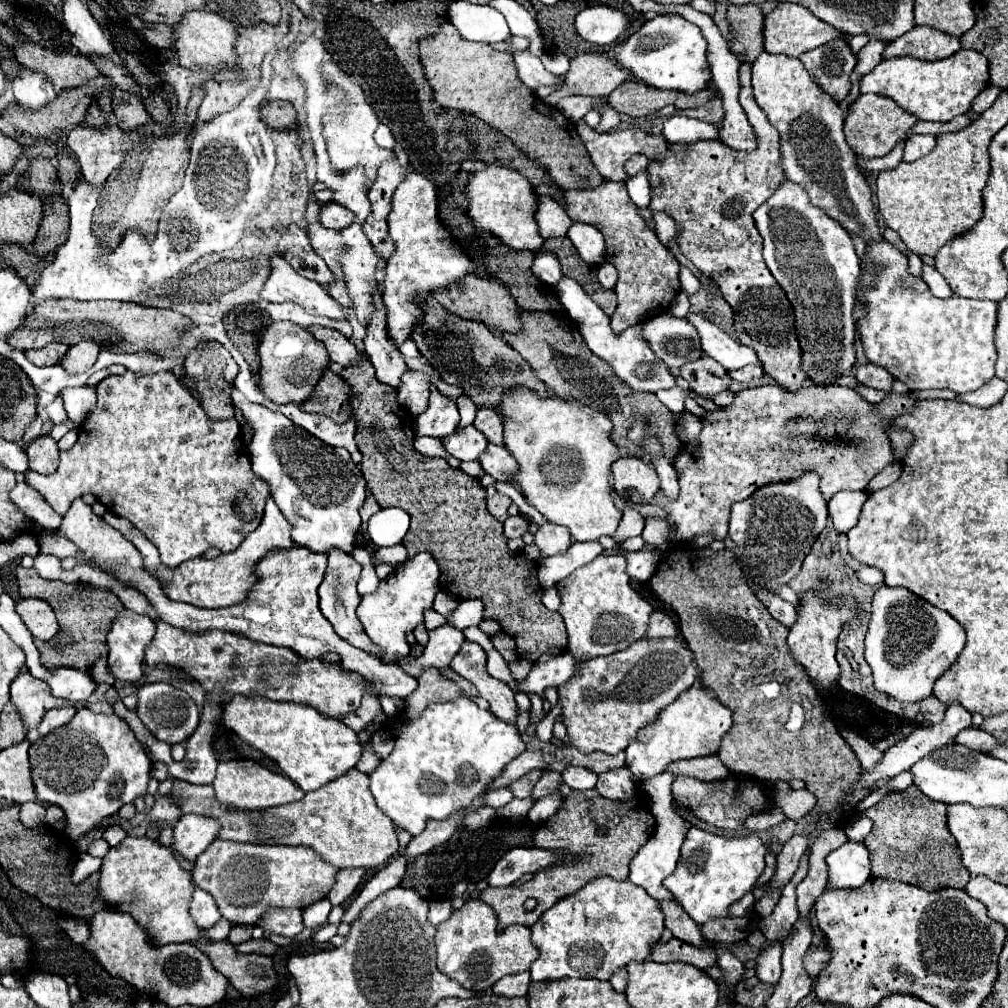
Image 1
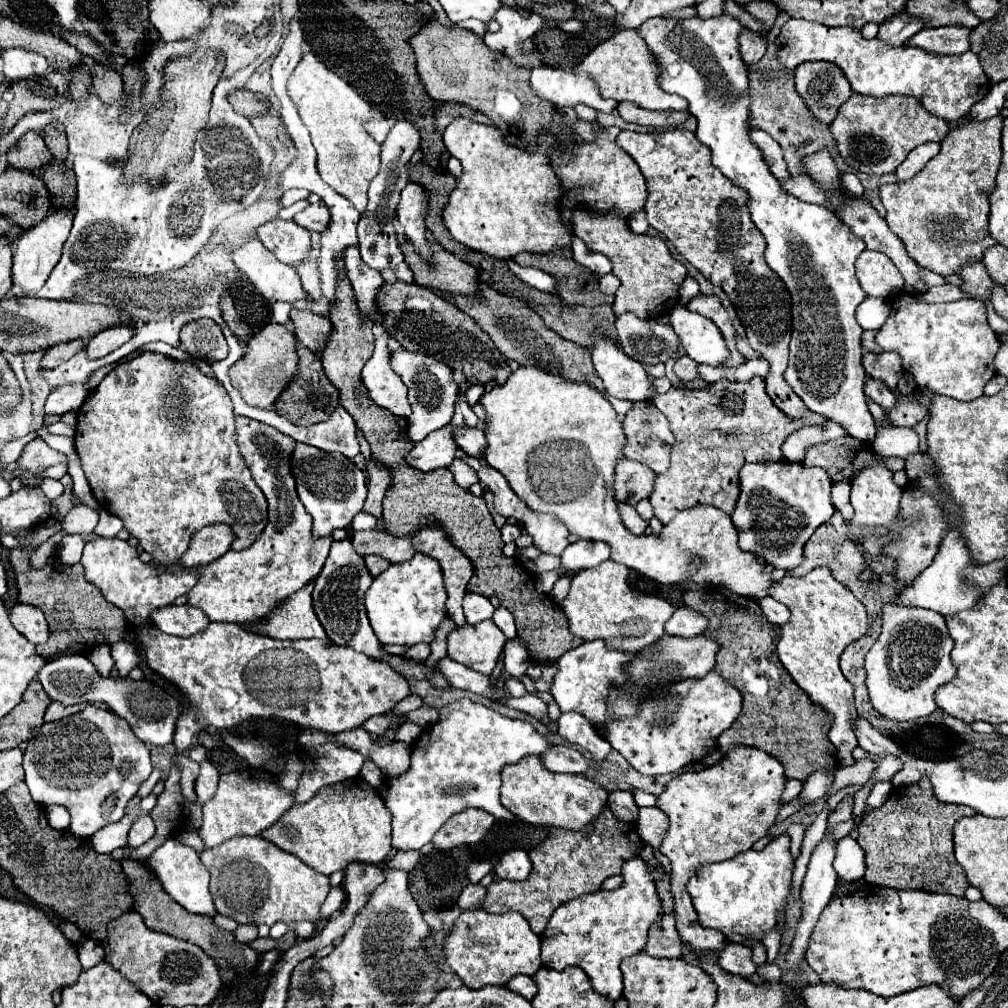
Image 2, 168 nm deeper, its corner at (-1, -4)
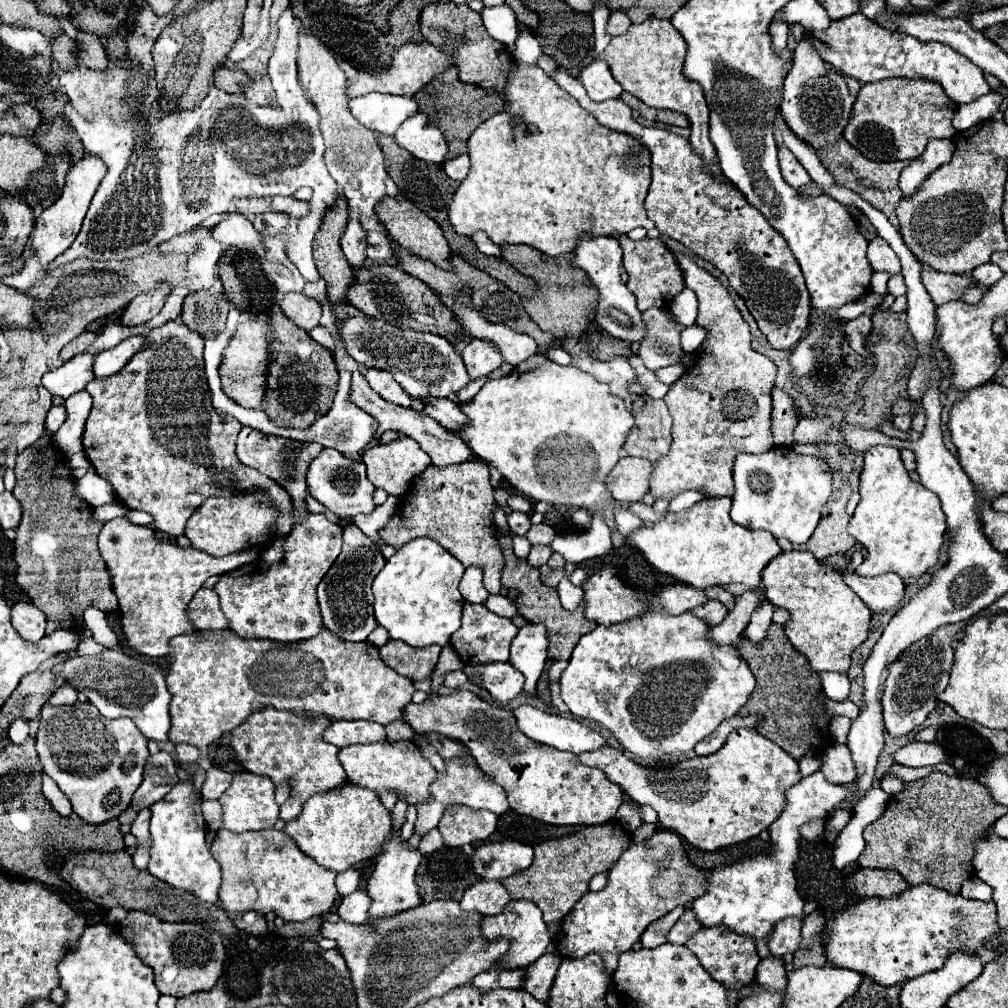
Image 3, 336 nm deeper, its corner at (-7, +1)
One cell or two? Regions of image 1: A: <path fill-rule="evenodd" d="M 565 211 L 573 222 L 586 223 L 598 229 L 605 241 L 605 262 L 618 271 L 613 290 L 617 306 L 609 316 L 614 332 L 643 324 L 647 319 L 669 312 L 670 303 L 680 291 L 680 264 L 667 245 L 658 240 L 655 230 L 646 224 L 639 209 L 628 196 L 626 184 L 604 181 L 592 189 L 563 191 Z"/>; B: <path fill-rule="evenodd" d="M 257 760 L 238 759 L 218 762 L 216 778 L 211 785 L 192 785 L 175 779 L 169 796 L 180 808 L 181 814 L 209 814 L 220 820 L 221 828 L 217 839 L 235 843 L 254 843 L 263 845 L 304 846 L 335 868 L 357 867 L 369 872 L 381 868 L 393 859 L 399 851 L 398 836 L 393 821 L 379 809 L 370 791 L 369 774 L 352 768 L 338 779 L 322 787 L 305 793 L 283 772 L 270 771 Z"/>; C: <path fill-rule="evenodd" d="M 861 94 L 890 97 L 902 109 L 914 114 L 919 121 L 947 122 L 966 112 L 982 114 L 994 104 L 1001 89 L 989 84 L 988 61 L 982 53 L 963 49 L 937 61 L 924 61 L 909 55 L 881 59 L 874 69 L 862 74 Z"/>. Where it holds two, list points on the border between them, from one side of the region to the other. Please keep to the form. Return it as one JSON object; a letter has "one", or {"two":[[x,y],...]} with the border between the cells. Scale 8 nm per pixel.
{"A":"one","B":{"two":[[211,784],[214,799],[227,810],[248,811],[277,806],[297,800],[305,793]]},"C":{"two":[[988,83],[973,99],[970,110]]}}

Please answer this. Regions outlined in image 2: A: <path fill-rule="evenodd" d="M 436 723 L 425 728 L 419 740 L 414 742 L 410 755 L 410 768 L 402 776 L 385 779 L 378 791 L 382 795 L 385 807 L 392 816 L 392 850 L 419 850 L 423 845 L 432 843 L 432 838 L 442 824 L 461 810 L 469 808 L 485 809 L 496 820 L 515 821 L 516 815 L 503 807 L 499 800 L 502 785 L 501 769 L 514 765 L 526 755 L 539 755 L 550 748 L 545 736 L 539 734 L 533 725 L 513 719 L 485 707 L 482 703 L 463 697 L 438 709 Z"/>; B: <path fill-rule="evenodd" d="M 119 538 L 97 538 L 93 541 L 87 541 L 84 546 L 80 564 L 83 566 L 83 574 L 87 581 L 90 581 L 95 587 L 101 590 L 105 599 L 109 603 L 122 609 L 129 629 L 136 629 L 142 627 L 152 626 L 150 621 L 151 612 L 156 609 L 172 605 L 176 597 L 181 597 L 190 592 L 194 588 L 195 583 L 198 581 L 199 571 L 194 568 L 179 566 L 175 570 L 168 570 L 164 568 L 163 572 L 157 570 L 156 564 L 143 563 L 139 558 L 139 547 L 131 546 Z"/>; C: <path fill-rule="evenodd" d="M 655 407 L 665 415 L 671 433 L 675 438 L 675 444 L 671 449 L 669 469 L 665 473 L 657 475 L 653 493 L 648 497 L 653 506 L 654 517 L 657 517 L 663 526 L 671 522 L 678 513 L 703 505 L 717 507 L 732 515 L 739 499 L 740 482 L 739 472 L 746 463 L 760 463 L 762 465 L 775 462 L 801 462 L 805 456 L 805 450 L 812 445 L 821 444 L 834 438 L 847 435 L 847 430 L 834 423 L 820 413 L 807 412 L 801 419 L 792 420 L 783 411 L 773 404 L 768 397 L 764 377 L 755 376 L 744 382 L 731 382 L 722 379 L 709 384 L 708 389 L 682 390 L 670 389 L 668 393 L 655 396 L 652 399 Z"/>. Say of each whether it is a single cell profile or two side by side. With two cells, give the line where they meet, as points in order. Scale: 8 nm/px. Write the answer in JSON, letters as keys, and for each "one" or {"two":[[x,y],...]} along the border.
{"A":"one","B":"one","C":{"two":[[830,420],[824,426],[803,426],[794,432],[781,446],[781,452],[785,460]]}}

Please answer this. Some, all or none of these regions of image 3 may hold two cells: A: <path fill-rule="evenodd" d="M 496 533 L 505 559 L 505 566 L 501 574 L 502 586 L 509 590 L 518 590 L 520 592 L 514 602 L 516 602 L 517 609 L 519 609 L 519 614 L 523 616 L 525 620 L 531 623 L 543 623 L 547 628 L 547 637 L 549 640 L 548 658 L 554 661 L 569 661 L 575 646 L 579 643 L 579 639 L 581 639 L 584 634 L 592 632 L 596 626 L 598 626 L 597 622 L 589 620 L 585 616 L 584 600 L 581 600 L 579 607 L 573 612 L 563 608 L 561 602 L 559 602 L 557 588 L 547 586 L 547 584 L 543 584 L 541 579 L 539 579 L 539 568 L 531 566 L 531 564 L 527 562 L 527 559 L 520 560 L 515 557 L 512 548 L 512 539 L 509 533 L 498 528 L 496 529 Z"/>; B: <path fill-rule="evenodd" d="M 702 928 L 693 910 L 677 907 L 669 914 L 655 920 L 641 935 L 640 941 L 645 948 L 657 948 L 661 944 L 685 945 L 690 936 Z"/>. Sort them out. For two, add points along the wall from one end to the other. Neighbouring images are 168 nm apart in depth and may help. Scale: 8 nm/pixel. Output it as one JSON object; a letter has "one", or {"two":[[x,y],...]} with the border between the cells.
{"A":"one","B":{"two":[[686,909],[666,933],[667,941]]}}

